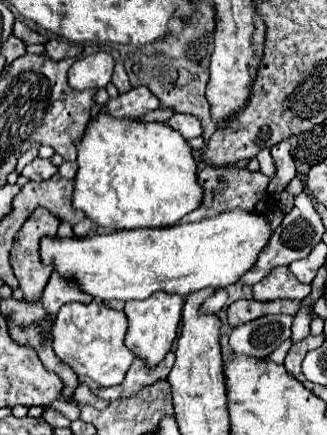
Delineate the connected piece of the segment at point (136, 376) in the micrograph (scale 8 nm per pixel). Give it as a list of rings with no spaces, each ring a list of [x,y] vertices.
[[[170,350],[170,352],[166,354],[166,358],[164,358],[158,366],[154,366],[154,368],[146,366],[144,360],[134,360],[134,364],[132,364],[130,370],[126,372],[126,378],[124,378],[122,384],[108,388],[92,388],[92,391],[98,397],[110,402],[116,400],[116,398],[122,398],[122,396],[130,396],[130,394],[134,394],[138,388],[142,388],[142,386],[146,386],[146,384],[152,384],[152,382],[156,382],[156,380],[160,380],[160,378],[166,378],[168,372],[172,370],[172,364],[174,364],[174,352],[172,352],[172,350]]]

